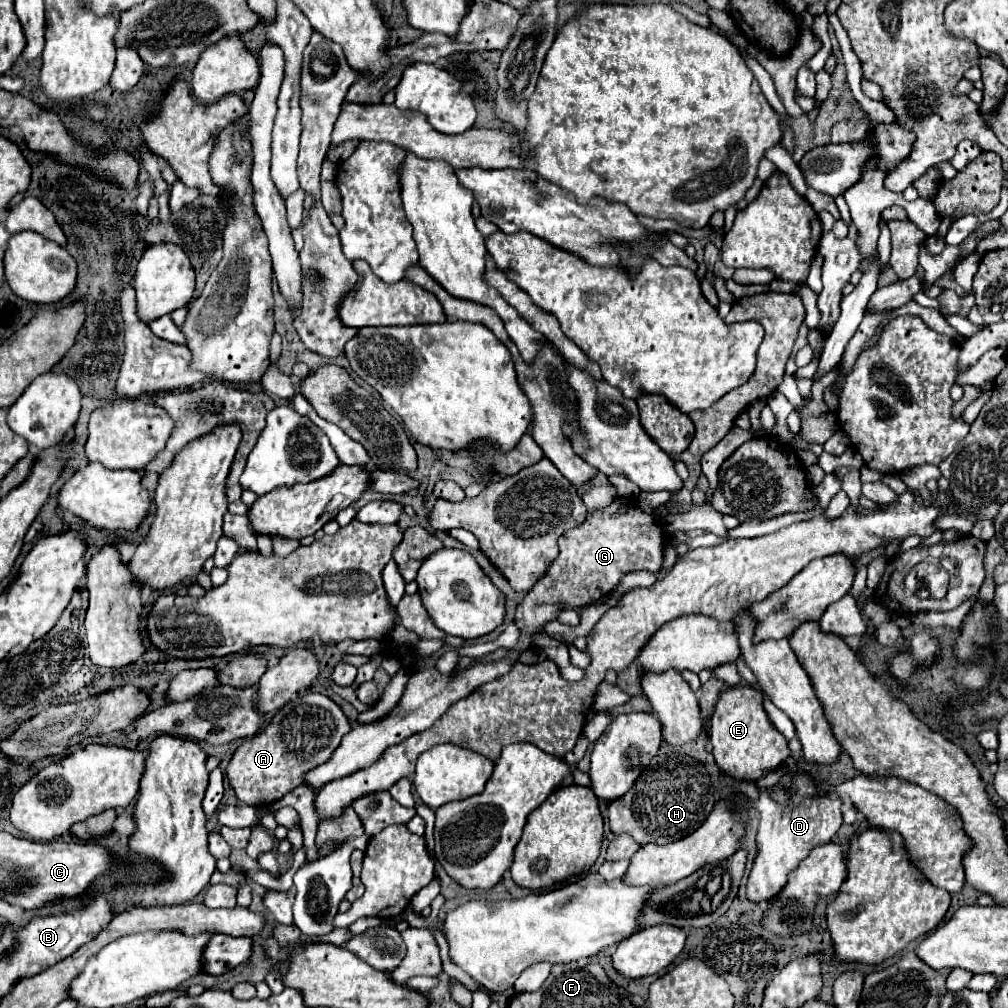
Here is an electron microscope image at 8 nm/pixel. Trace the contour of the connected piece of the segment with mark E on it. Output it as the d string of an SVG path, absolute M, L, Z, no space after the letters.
M737 683L733 687L725 687L721 693L719 693L719 699L717 699L717 705L715 705L715 711L713 711L713 717L711 717L711 733L709 733L709 739L713 743L713 757L715 757L715 763L717 767L733 777L733 779L745 779L749 777L751 781L755 779L761 779L765 777L769 771L775 771L781 767L781 763L785 763L785 759L791 755L789 747L787 747L787 739L775 729L775 725L771 723L771 719L767 717L767 711L763 707L763 693L751 685L743 685L743 683Z

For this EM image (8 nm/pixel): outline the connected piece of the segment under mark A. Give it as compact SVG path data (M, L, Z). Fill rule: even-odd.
M311 693L297 701L289 701L273 715L271 723L261 733L237 747L231 763L227 765L227 777L237 799L253 807L267 807L279 801L285 793L303 783L307 771L325 763L339 747L341 737L349 731L351 723L339 705L327 695Z

